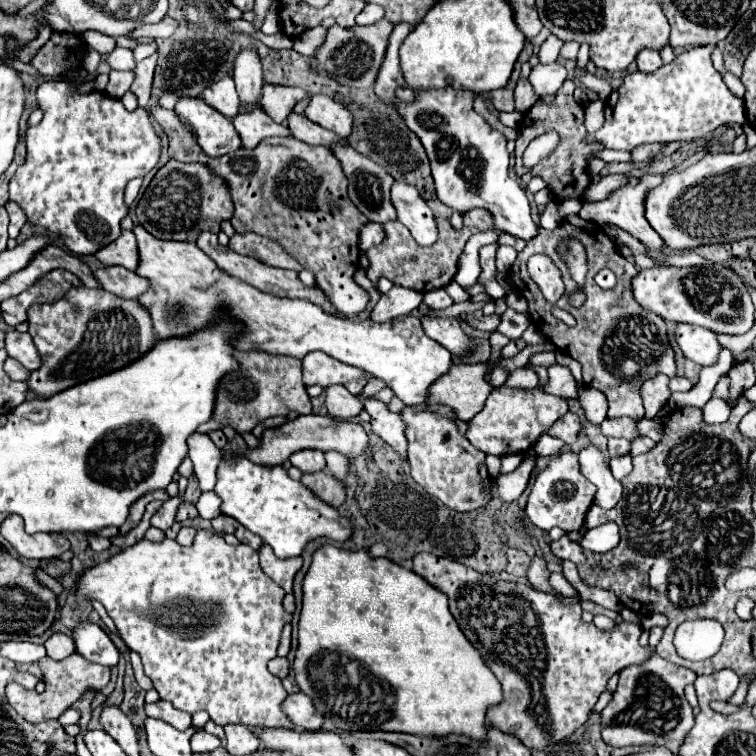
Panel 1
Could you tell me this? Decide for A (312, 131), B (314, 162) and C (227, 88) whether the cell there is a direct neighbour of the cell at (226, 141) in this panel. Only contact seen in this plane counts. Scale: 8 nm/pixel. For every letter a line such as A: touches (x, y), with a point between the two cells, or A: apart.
A: apart
B: touches (209, 155)
C: touches (213, 108)

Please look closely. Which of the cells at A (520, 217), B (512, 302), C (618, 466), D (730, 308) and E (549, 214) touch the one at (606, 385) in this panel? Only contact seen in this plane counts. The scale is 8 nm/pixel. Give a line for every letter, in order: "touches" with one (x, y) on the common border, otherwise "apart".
A: touches (535, 235)
B: touches (524, 298)
C: apart
D: touches (639, 303)
E: touches (552, 228)

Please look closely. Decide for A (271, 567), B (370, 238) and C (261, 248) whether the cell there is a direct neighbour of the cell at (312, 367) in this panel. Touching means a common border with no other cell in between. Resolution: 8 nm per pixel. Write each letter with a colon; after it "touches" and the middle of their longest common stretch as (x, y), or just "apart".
A: apart
B: apart
C: apart

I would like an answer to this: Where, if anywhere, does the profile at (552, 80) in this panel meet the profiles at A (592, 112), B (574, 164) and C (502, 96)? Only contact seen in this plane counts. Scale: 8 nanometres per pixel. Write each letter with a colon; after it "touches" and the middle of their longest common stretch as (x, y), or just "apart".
A: apart
B: touches (562, 85)
C: apart

